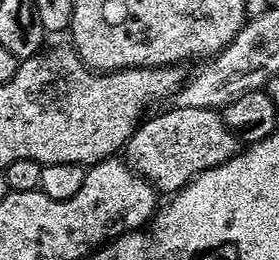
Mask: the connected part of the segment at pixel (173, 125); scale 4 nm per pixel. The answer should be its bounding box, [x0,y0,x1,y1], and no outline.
[124,107,240,195]

